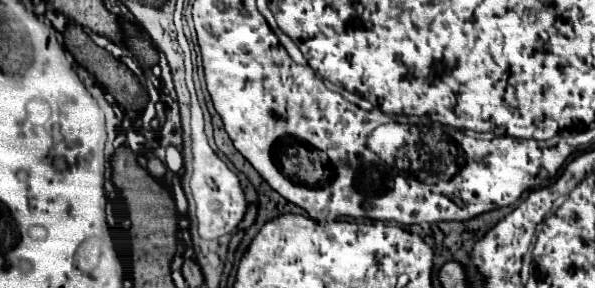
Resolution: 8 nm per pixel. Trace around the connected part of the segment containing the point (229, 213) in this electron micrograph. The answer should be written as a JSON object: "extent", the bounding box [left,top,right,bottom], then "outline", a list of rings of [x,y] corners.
{"extent":[187,64,247,240],"outline":[[[187,64],[187,86],[191,92],[191,130],[193,130],[193,156],[195,156],[195,172],[191,178],[191,190],[197,202],[199,236],[205,240],[217,240],[225,234],[231,234],[239,226],[239,222],[245,216],[247,202],[245,202],[245,192],[239,184],[239,178],[227,168],[227,164],[207,144],[207,136],[203,132],[203,112],[195,96],[189,64]]]}

